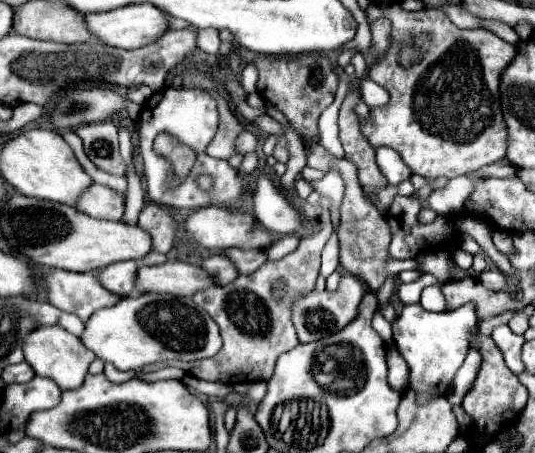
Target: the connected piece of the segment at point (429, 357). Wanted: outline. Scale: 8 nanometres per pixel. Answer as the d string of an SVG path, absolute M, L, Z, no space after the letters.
M404 305L402 313L392 325L394 341L400 355L410 367L410 387L416 389L418 401L424 403L430 395L444 395L456 371L462 367L470 349L472 329L478 325L474 305L464 305L456 311L432 313L422 305Z

